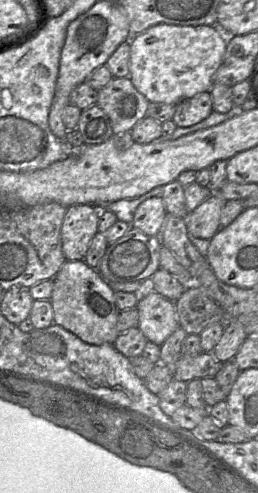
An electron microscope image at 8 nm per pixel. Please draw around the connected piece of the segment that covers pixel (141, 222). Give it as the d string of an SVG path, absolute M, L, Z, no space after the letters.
M161 197L146 199L137 207L131 227L147 236L159 236L166 214L165 204Z

